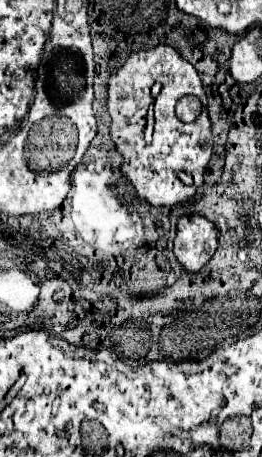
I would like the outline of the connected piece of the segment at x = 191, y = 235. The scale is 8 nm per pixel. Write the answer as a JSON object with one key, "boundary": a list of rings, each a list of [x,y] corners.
{"boundary":[[[203,216],[181,218],[175,236],[175,258],[189,272],[197,274],[217,250],[217,228]]]}

